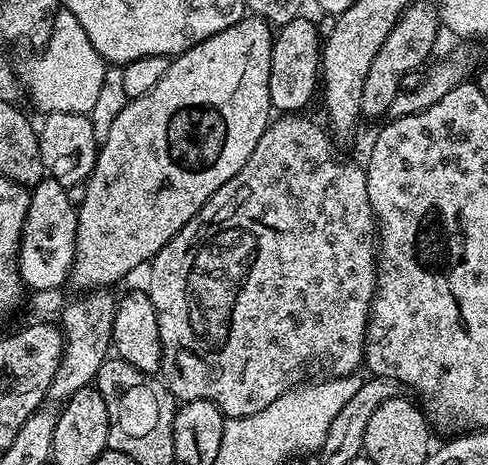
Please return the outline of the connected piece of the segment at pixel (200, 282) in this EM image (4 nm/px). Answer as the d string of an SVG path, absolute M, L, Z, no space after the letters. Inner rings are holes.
M282 114L271 119L256 150L244 166L227 184L220 186L200 211L160 249L148 265L148 291L152 306L156 306L156 322L160 326L162 343L161 375L175 401L207 400L220 409L223 417L257 414L291 390L297 378L297 368L311 360L323 364L327 373L335 377L357 373L364 364L366 325L370 322L370 307L374 305L374 291L378 289L379 253L376 251L376 221L372 202L368 200L366 169L361 163L342 161L330 145L327 129L313 124L306 114Z

